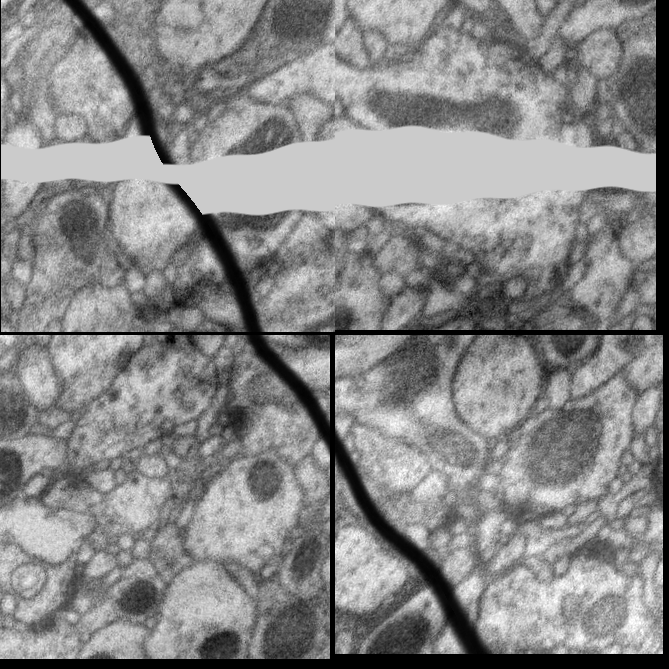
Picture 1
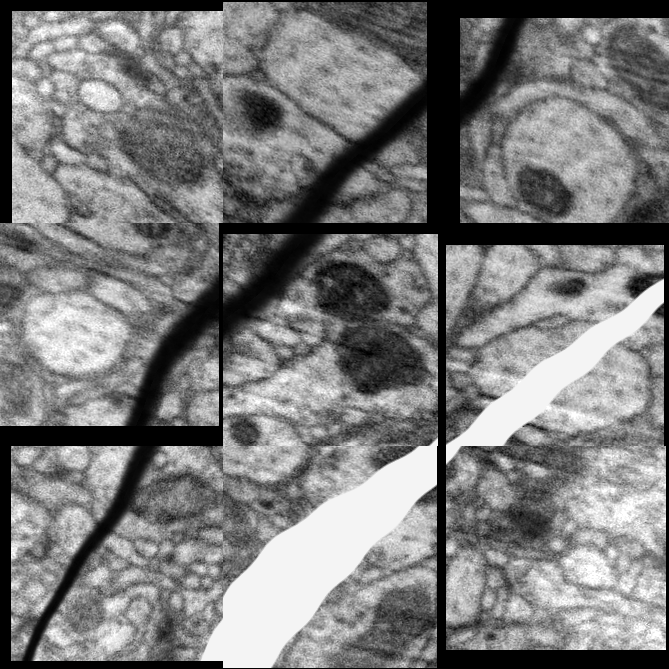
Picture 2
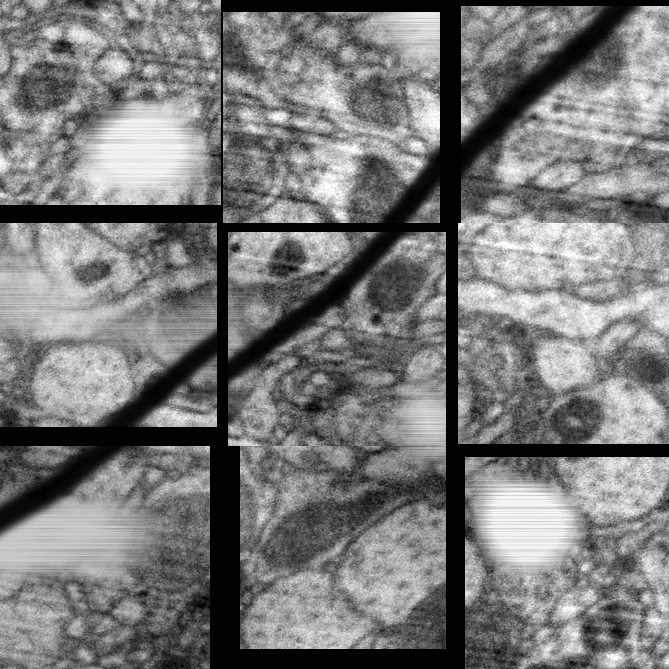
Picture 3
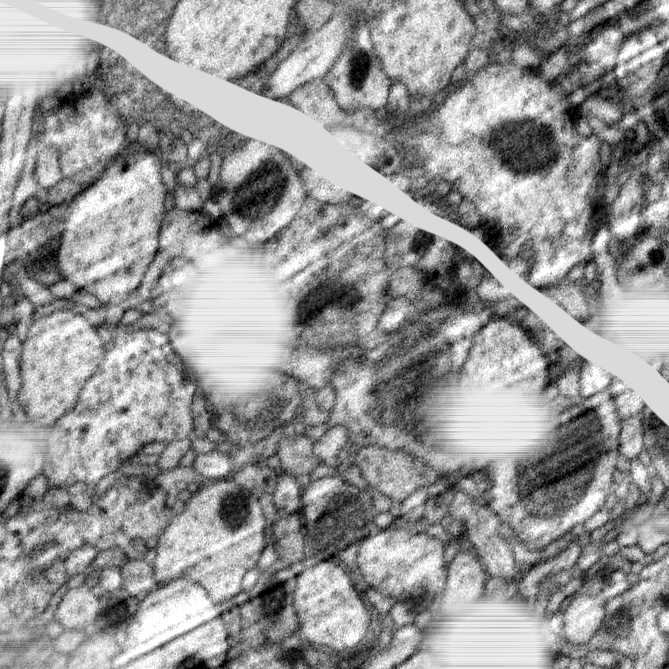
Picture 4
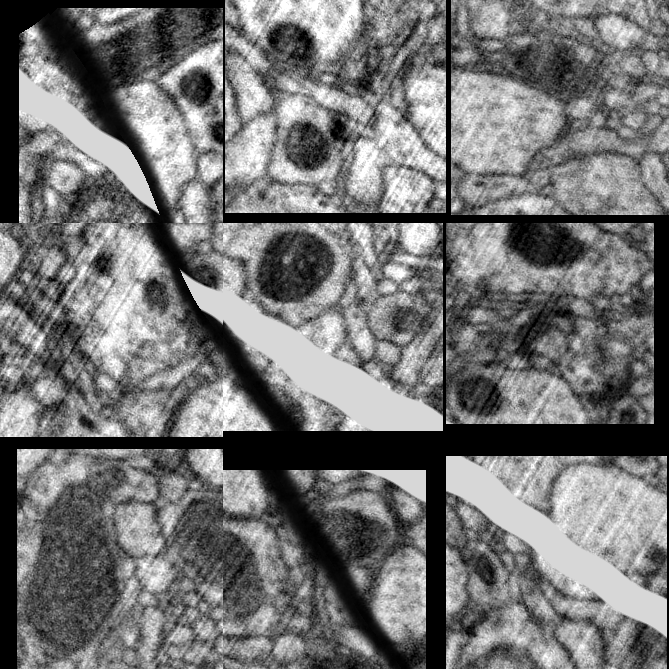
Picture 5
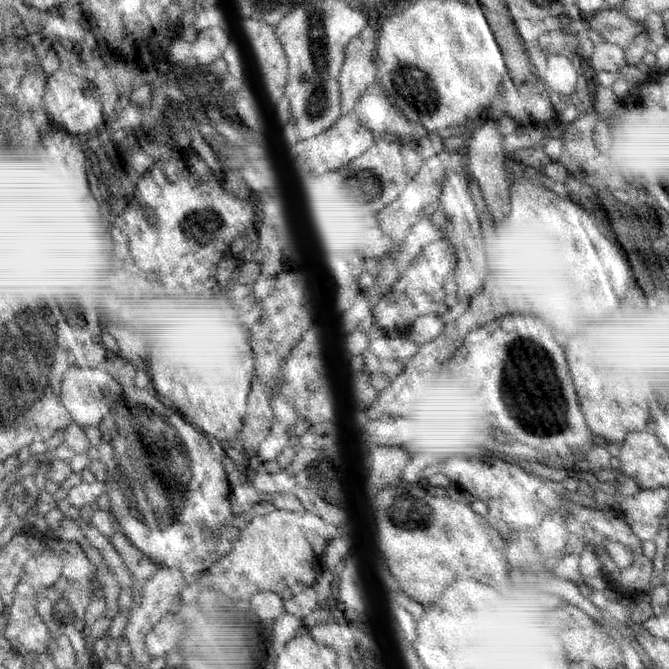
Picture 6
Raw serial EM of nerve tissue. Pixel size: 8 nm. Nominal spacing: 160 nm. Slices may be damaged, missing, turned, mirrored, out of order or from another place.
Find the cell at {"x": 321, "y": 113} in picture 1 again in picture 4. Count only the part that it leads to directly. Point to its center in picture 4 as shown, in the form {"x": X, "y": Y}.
{"x": 313, "y": 102}

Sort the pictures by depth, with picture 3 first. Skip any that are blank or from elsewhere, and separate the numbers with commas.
3, 2, 6, 5, 4, 1

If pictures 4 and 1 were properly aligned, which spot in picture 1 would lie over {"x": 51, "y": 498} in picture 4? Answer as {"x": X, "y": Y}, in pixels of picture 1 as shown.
{"x": 64, "y": 485}

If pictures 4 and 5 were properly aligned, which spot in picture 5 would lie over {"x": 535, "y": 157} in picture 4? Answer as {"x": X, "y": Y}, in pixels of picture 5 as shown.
{"x": 104, "y": 268}

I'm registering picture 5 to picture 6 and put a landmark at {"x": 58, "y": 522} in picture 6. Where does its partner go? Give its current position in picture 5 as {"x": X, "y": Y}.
{"x": 206, "y": 644}

